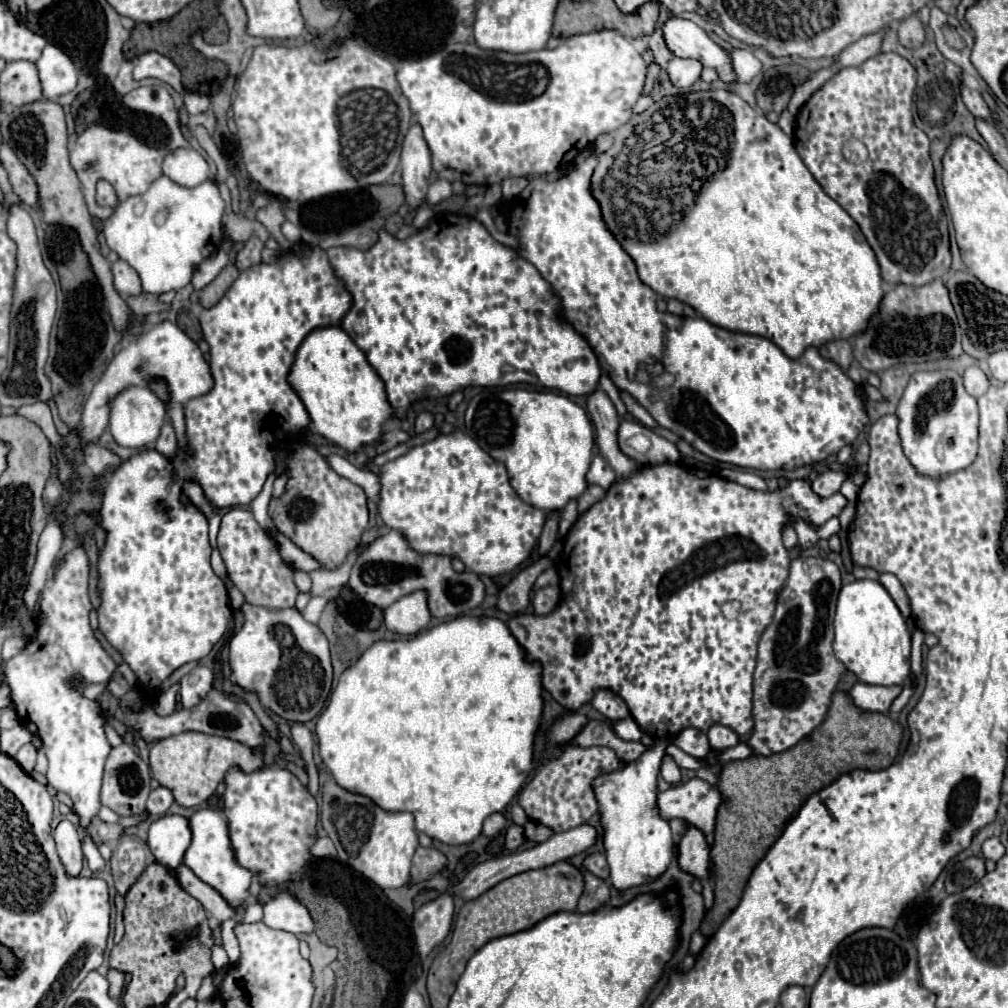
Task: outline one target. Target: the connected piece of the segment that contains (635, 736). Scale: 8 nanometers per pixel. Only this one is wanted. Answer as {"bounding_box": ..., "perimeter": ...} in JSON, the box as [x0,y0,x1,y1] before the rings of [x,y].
{"bounding_box":[613,717,645,741],"perimeter":[[[627,717],[627,719],[613,723],[613,725],[615,725],[615,733],[625,741],[641,741],[641,737],[645,735],[633,717]]]}

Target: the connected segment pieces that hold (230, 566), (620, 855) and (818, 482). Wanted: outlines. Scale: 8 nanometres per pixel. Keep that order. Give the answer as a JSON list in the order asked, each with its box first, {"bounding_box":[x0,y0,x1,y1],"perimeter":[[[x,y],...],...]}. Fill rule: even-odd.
[{"bounding_box":[217,507,297,609],"perimeter":[[[233,507],[221,517],[217,549],[225,561],[229,579],[245,595],[245,601],[253,605],[265,605],[271,609],[287,609],[295,605],[297,587],[293,583],[293,569],[285,565],[277,551],[277,545],[259,527],[259,523],[247,507]]]},{"bounding_box":[591,743,673,891],"perimeter":[[[657,743],[637,761],[625,763],[617,771],[601,773],[591,783],[599,805],[599,821],[603,827],[603,845],[611,869],[611,883],[619,891],[653,881],[669,867],[673,857],[671,827],[669,821],[659,815],[657,807],[657,777],[663,755],[665,743]]]},{"bounding_box":[811,471,845,497],"perimeter":[[[827,471],[827,473],[819,475],[811,483],[811,489],[819,497],[829,497],[829,495],[833,495],[833,493],[839,491],[839,487],[841,487],[843,481],[845,481],[845,475],[843,473],[839,473],[839,471]]]}]

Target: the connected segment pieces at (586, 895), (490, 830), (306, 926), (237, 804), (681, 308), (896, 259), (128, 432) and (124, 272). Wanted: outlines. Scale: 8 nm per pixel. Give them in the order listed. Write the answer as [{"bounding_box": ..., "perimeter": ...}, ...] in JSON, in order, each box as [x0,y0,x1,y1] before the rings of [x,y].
[{"bounding_box":[577,871,609,913],"perimeter":[[[585,871],[585,887],[583,887],[583,895],[579,899],[577,911],[581,911],[581,913],[593,911],[593,909],[601,907],[607,901],[609,901],[609,887],[607,887],[607,883],[603,879],[595,877],[593,873]]]},{"bounding_box":[483,813,507,837],"perimeter":[[[493,813],[483,823],[483,835],[485,837],[495,837],[497,833],[501,833],[501,829],[505,829],[505,825],[507,825],[505,815],[503,813]]]},{"bounding_box":[263,891,313,935],"perimeter":[[[279,891],[275,897],[271,897],[265,903],[263,921],[269,927],[291,931],[295,935],[313,931],[313,919],[311,919],[309,909],[289,891]]]},{"bounding_box":[225,767,317,885],"perimeter":[[[233,767],[225,775],[225,817],[237,861],[259,873],[263,885],[279,885],[287,879],[301,879],[311,859],[311,845],[317,841],[317,803],[299,779],[281,767],[265,767],[245,775]]]},{"bounding_box":[667,299,697,317],"perimeter":[[[677,299],[667,301],[667,311],[673,313],[673,315],[685,315],[685,317],[695,317],[697,315],[693,307],[689,307],[689,305],[685,305],[685,303],[677,301]]]},{"bounding_box":[793,53,951,287],"perimeter":[[[877,53],[857,67],[845,67],[821,85],[799,109],[793,139],[797,153],[811,175],[859,225],[867,243],[875,251],[883,281],[889,285],[907,283],[919,287],[949,271],[951,251],[947,219],[929,157],[929,139],[913,123],[915,85],[915,67],[899,53]]]},{"bounding_box":[109,387,165,449],"perimeter":[[[127,387],[123,389],[113,401],[111,401],[111,413],[109,413],[109,431],[113,435],[113,439],[121,445],[121,447],[131,447],[131,449],[141,449],[141,447],[149,447],[157,441],[159,431],[165,423],[165,405],[159,401],[159,397],[149,391],[147,387]]]},{"bounding_box":[113,261,143,297],"perimeter":[[[115,261],[113,263],[113,279],[115,279],[115,289],[121,293],[121,295],[127,295],[127,297],[137,297],[143,293],[143,287],[141,287],[141,279],[137,275],[137,271],[125,263],[125,261]]]}]

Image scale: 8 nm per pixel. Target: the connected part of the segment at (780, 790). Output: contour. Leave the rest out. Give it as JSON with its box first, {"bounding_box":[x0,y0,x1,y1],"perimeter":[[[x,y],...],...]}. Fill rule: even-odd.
{"bounding_box":[701,691,903,937],"perimeter":[[[837,691],[833,695],[827,719],[795,747],[771,757],[751,755],[741,761],[725,763],[719,781],[723,803],[719,805],[715,845],[711,849],[711,861],[715,863],[715,905],[707,911],[701,923],[701,933],[711,937],[737,907],[743,887],[747,885],[755,865],[765,857],[769,847],[785,831],[787,823],[813,793],[831,785],[835,779],[853,769],[887,769],[897,757],[901,737],[903,727],[897,721],[883,713],[861,711],[849,693]]]}

